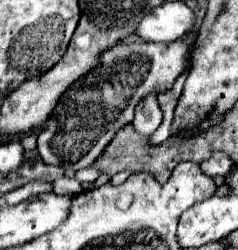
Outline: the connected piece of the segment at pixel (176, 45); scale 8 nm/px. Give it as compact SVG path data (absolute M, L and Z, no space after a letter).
M183 38L169 44L119 42L101 54L101 66L77 80L61 98L37 140L39 156L45 164L71 162L73 170L87 168L101 156L113 134L133 120L137 102L149 92L167 90L185 70L191 54L191 40Z

